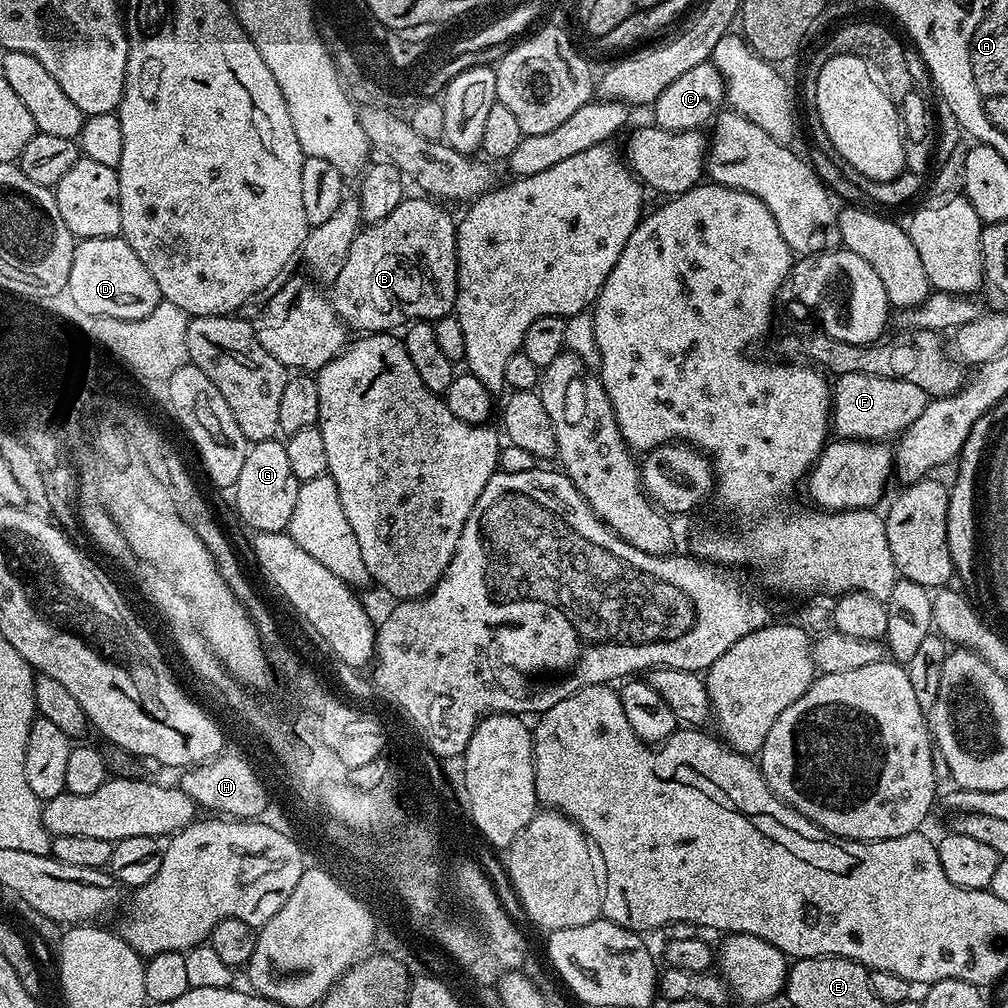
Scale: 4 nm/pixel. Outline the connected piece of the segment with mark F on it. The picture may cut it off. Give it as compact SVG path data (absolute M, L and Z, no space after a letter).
M846 374L845 376L835 377L834 387L832 388L832 414L830 417L830 428L839 439L842 440L875 440L877 442L887 441L887 436L891 438L899 437L914 422L914 418L918 418L918 414L922 414L922 410L926 410L929 396L922 390L922 386L914 386L914 382L906 382L898 378L878 378L874 374Z

